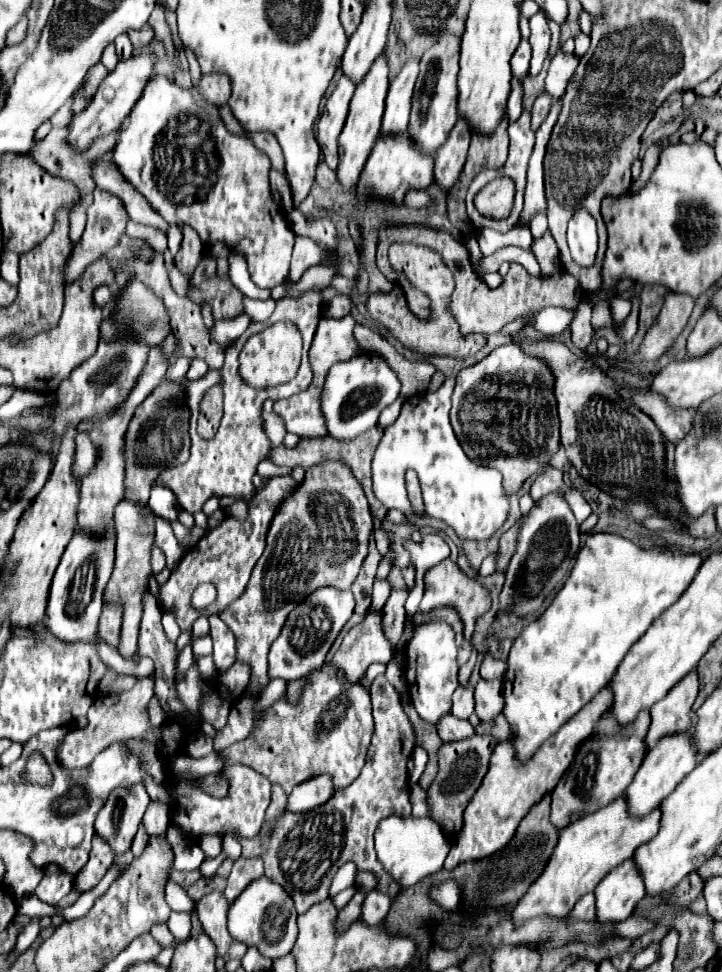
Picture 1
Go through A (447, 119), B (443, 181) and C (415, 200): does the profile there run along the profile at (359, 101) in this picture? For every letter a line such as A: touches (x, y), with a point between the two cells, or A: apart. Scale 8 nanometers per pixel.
A: apart
B: apart
C: apart

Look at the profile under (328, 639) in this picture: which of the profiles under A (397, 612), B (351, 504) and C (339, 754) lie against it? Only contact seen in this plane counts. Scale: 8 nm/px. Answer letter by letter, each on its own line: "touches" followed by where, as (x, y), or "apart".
A: apart
B: touches (290, 613)
C: touches (315, 670)

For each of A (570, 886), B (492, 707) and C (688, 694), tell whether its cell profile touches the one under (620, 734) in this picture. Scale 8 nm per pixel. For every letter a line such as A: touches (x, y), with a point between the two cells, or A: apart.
A: touches (592, 811)
B: apart
C: touches (648, 729)

